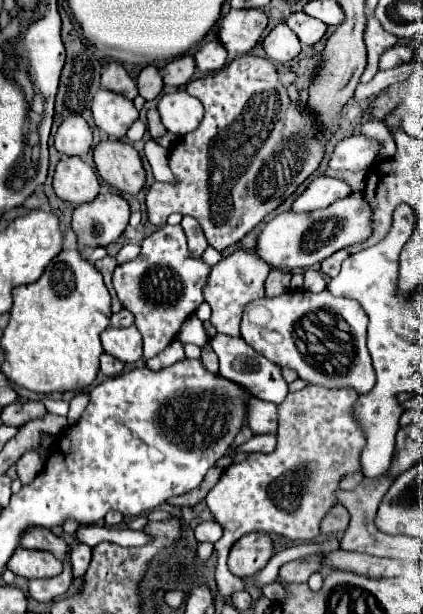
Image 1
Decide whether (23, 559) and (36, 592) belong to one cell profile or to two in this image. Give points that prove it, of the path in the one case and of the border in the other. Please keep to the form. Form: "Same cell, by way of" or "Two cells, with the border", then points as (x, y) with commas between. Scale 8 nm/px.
Two cells, with the border (29, 581), (59, 576), (63, 572), (64, 564)

